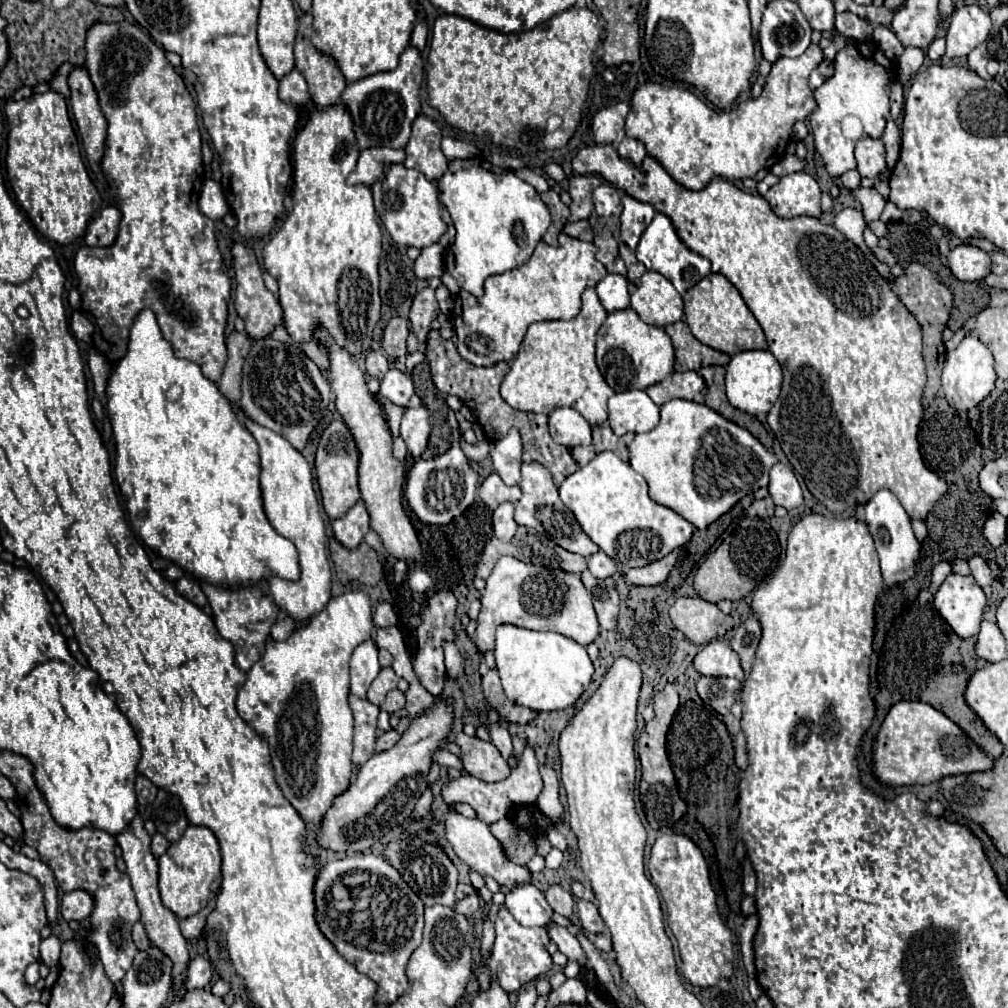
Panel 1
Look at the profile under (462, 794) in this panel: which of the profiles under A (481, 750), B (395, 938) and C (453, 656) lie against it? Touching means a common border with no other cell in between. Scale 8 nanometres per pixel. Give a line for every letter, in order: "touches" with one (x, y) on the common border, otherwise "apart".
A: touches (488, 782)
B: apart
C: apart

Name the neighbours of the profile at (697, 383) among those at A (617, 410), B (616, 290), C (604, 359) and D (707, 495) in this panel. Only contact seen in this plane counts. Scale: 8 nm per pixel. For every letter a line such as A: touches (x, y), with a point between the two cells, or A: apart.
A: touches (650, 398)
B: apart
C: touches (660, 380)
D: touches (682, 398)

